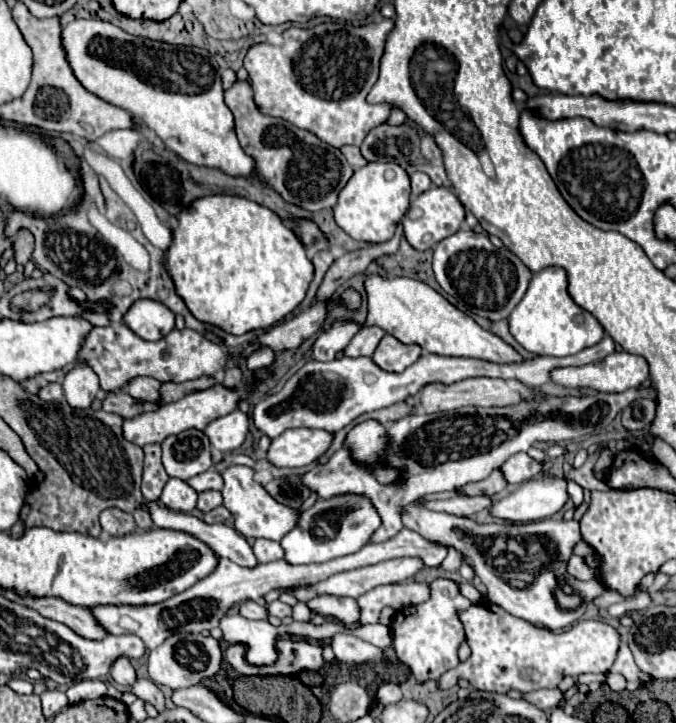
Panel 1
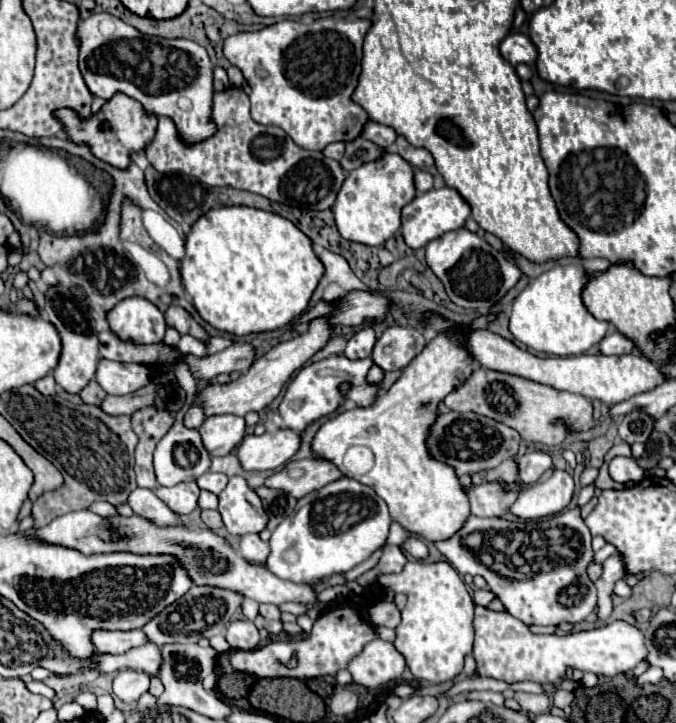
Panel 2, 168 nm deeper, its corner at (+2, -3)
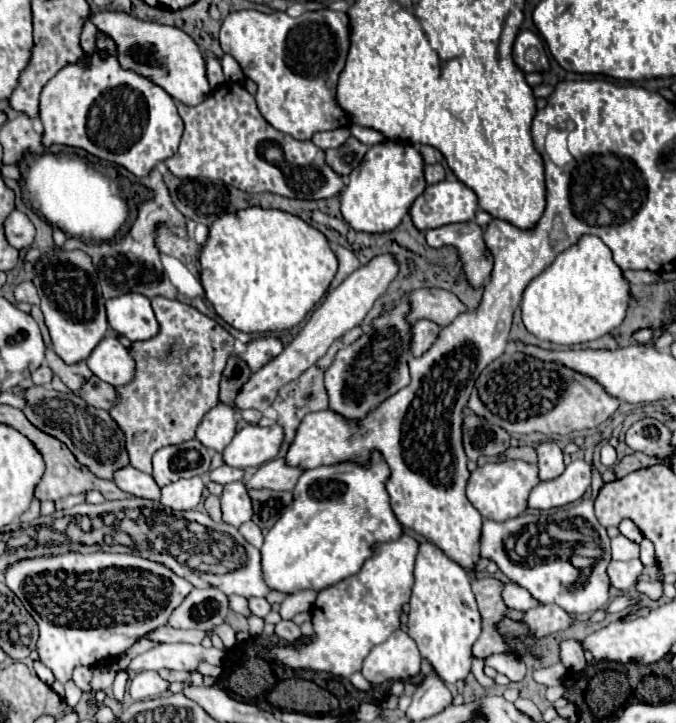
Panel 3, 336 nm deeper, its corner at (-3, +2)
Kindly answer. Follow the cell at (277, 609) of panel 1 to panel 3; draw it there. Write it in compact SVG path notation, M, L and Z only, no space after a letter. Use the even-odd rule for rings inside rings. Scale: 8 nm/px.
M248 598L248 602L250 602L250 610L260 618L272 612L272 604L266 598Z

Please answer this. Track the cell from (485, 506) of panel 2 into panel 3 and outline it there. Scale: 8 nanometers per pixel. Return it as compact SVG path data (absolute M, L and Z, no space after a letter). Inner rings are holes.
M506 460L506 462L496 462L496 464L486 464L482 468L476 468L470 474L466 496L484 518L502 522L502 520L514 518L526 510L528 494L538 482L540 482L540 478L538 478L536 464L528 464L522 460Z

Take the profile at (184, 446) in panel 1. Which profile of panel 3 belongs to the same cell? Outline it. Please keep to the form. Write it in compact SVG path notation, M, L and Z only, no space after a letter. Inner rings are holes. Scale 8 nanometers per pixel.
M188 440L176 446L160 448L154 458L154 480L158 486L166 486L180 478L192 478L202 476L210 468L210 452L204 444L198 444L198 440Z

